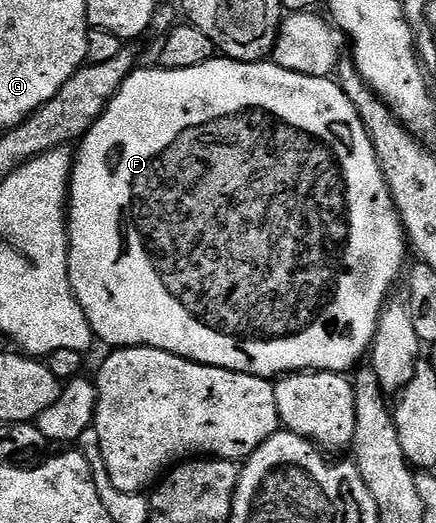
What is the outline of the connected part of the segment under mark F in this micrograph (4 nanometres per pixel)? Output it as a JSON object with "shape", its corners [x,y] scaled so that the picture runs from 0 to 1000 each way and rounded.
{"shape":[[[489,111],[463,126],[436,126],[436,134],[390,134],[351,126],[351,130],[314,128],[289,149],[289,157],[266,174],[266,184],[248,197],[248,208],[216,233],[216,241],[181,270],[183,293],[177,289],[165,315],[165,350],[156,354],[156,522],[161,547],[197,600],[211,625],[211,641],[222,652],[241,650],[271,665],[360,665],[397,673],[450,696],[470,696],[493,704],[516,704],[530,711],[553,711],[576,719],[608,723],[649,723],[683,711],[778,711],[798,715],[828,694],[826,686],[846,679],[853,652],[862,648],[862,627],[872,620],[872,598],[892,572],[890,556],[899,541],[917,528],[917,511],[927,505],[927,470],[931,449],[915,402],[897,375],[897,359],[881,344],[876,317],[862,300],[860,283],[844,249],[823,224],[821,210],[805,199],[803,187],[780,170],[768,151],[750,145],[700,145],[667,138],[626,119],[589,119],[557,122],[553,115]]]}

